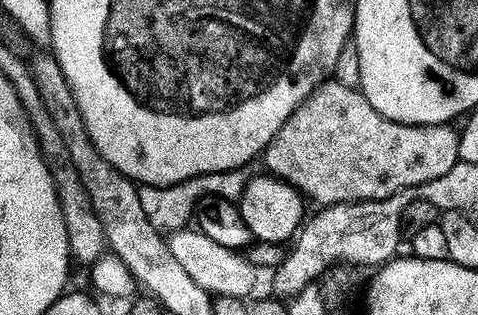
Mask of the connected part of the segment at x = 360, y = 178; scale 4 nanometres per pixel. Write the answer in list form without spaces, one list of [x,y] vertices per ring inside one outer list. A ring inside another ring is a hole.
[[[324,80],[316,86],[304,102],[299,105],[281,124],[273,140],[263,151],[261,162],[267,165],[266,173],[272,178],[287,182],[299,191],[304,199],[311,198],[316,207],[332,206],[338,202],[368,202],[387,198],[393,191],[404,190],[407,186],[420,186],[437,176],[445,176],[449,168],[460,162],[458,142],[460,131],[454,125],[410,126],[406,120],[396,120],[381,116],[371,107],[363,91],[346,86],[334,80]],[[391,130],[391,174],[387,170],[374,170],[379,158],[387,154],[387,133]]]

